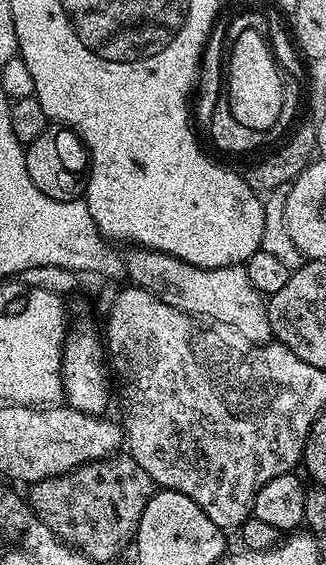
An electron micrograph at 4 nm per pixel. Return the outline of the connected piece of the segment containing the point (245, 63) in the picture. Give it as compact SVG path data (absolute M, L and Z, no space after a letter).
M260 32L235 34L228 47L228 66L224 71L224 94L233 116L241 124L265 133L277 125L282 115L282 75L266 40L267 36Z

